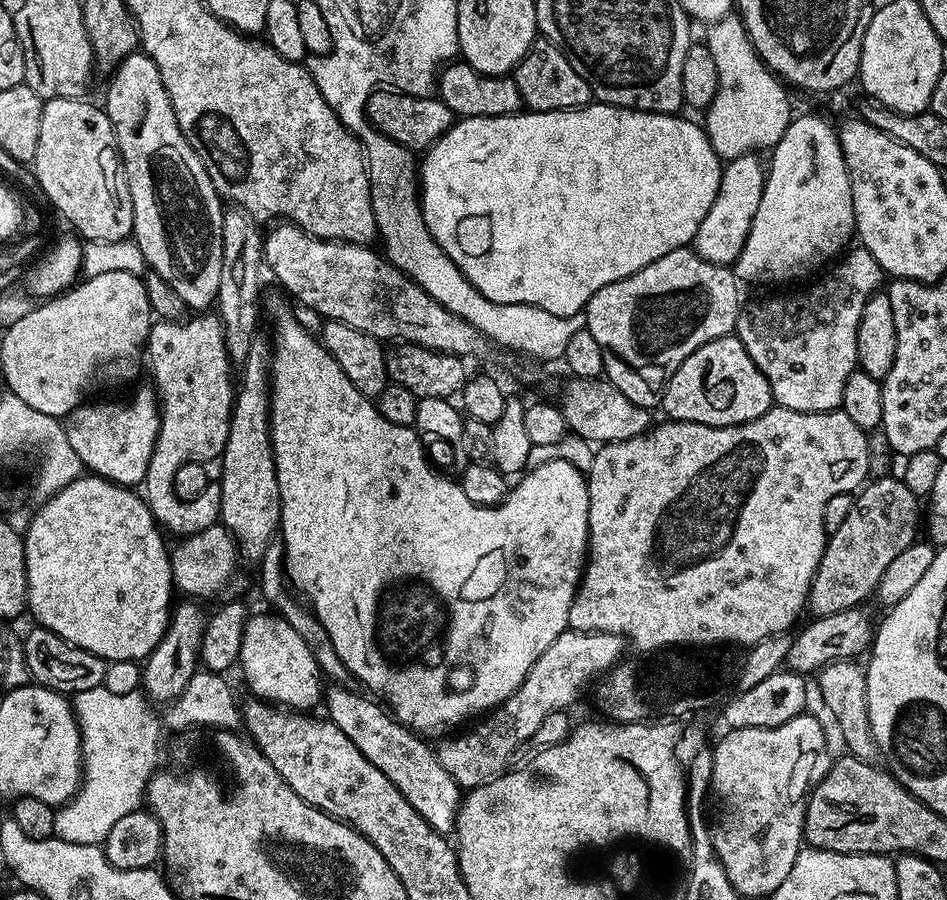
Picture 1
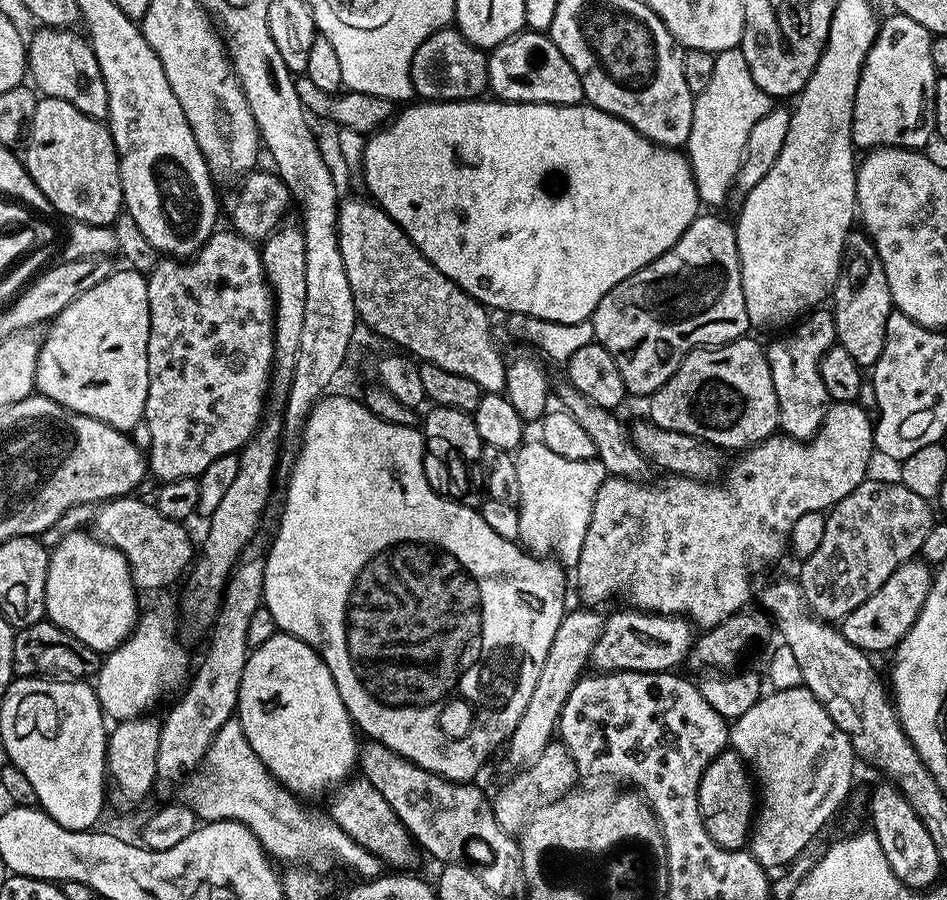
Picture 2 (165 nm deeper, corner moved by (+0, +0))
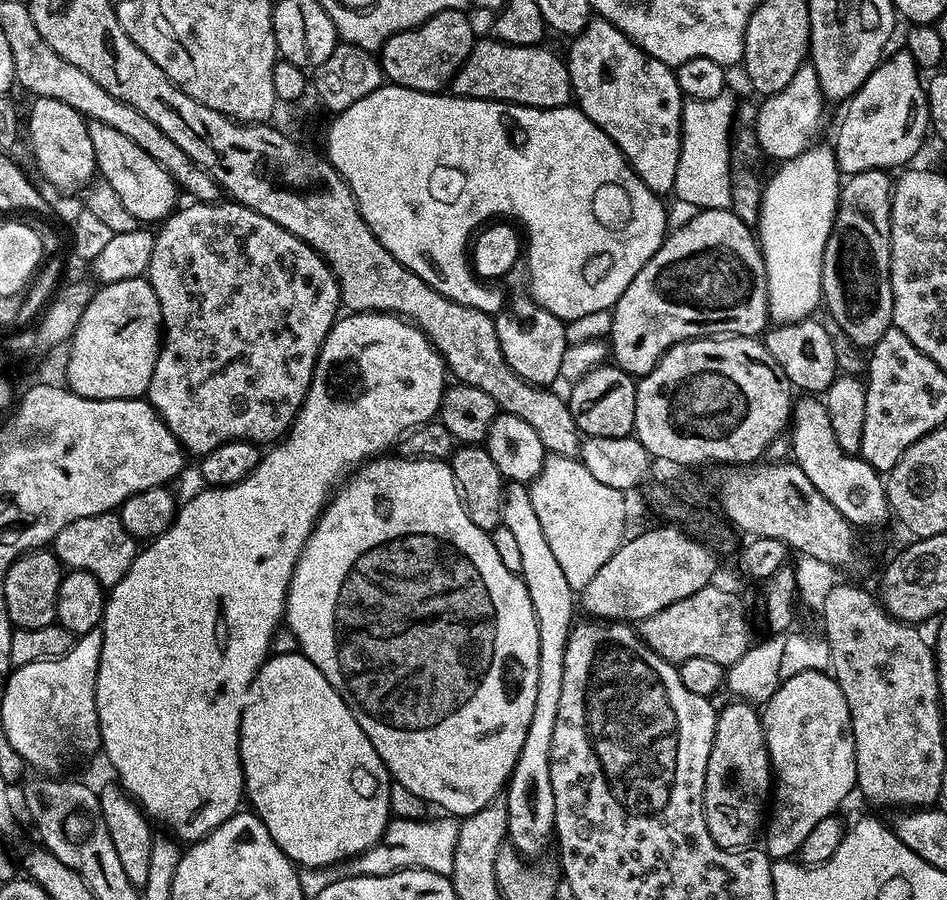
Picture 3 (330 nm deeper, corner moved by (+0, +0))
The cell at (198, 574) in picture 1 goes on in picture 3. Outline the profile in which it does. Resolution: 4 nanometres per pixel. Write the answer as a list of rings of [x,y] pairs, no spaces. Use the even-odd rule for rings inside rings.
[[[104,512],[100,516],[78,518],[63,528],[54,541],[56,557],[65,569],[89,572],[106,590],[110,590],[130,570],[138,551],[138,541],[122,526],[119,515]]]

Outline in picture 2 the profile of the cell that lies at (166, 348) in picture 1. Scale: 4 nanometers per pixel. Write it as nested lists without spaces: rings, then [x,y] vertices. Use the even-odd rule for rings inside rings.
[[[217,230],[212,233],[195,257],[187,262],[176,258],[157,259],[154,270],[147,273],[148,301],[150,302],[150,342],[148,343],[148,377],[150,386],[146,394],[146,410],[142,421],[148,427],[148,448],[146,444],[146,468],[157,481],[177,480],[178,478],[199,478],[210,466],[210,462],[218,462],[218,458],[239,453],[240,449],[256,435],[260,427],[262,413],[266,408],[266,393],[270,383],[270,372],[267,367],[256,372],[256,364],[271,357],[274,352],[272,342],[273,309],[270,307],[270,289],[264,279],[264,267],[260,257],[260,248],[235,230]]]

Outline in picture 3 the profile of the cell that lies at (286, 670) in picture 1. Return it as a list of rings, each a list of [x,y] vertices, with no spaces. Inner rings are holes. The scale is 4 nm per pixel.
[[[299,651],[281,656],[269,655],[258,670],[258,674],[252,679],[252,685],[248,691],[248,701],[244,703],[244,713],[240,723],[240,765],[244,771],[246,800],[247,803],[252,803],[249,804],[251,811],[256,813],[256,817],[266,826],[266,830],[270,830],[270,838],[274,838],[274,842],[280,847],[282,854],[290,857],[293,864],[301,869],[327,868],[333,864],[347,861],[349,858],[357,856],[359,852],[364,852],[380,841],[388,821],[393,815],[392,788],[394,789],[394,781],[388,774],[388,767],[382,762],[382,758],[378,758],[378,750],[374,750],[370,738],[366,738],[362,726],[358,726],[354,714],[348,709],[346,702],[338,694],[338,690],[334,690],[334,686],[330,686],[330,682],[326,682],[322,670],[318,670],[318,666],[314,666],[314,662],[310,662]]]

